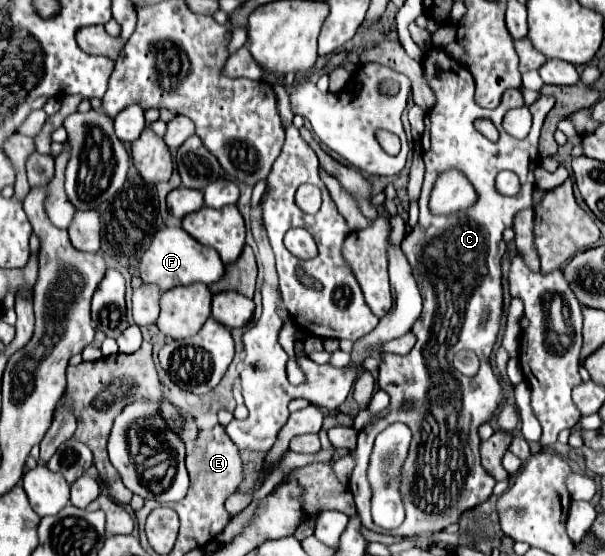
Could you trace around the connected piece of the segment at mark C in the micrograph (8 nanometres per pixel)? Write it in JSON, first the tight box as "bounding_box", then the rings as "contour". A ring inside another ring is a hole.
{"bounding_box":[348,49,554,537],"contour":[[[432,49],[426,53],[424,57],[424,77],[428,79],[432,91],[436,93],[436,105],[432,111],[426,113],[426,131],[422,135],[422,149],[424,149],[424,163],[426,163],[426,177],[424,177],[424,185],[422,185],[422,193],[420,193],[420,221],[416,223],[416,227],[410,231],[410,235],[406,235],[406,239],[402,241],[402,251],[408,257],[412,271],[414,271],[414,279],[418,281],[422,299],[424,299],[424,309],[420,319],[414,323],[412,331],[416,335],[416,345],[412,347],[412,351],[408,355],[384,355],[382,357],[382,365],[380,365],[380,375],[378,375],[378,385],[380,389],[384,389],[390,395],[390,413],[386,417],[382,417],[376,425],[372,427],[364,427],[358,435],[358,445],[354,449],[356,453],[356,467],[354,473],[350,477],[348,489],[354,495],[354,503],[358,509],[358,517],[362,521],[364,527],[376,531],[376,533],[386,533],[386,535],[400,535],[400,537],[408,537],[408,535],[416,535],[422,531],[442,531],[444,527],[448,527],[450,523],[456,523],[460,519],[460,515],[466,509],[472,509],[480,503],[484,503],[496,481],[484,471],[484,467],[480,465],[480,453],[478,453],[478,427],[482,423],[488,423],[494,417],[494,411],[500,405],[502,399],[502,387],[490,367],[490,353],[492,347],[496,343],[498,337],[498,327],[500,327],[500,315],[502,315],[502,273],[500,273],[500,257],[506,251],[506,243],[502,241],[502,231],[512,227],[514,223],[514,215],[522,209],[532,207],[532,191],[534,191],[534,175],[532,169],[536,167],[536,159],[538,157],[538,137],[540,137],[540,127],[544,123],[544,117],[548,115],[548,111],[554,105],[554,97],[546,97],[542,95],[534,105],[530,105],[530,113],[532,113],[532,129],[528,133],[526,139],[516,139],[512,135],[508,135],[502,127],[502,119],[510,109],[516,107],[524,107],[524,97],[520,89],[508,89],[502,97],[502,103],[496,109],[482,109],[476,105],[474,101],[474,79],[470,75],[468,69],[464,69],[456,59],[448,57],[444,51],[440,49]],[[478,117],[486,117],[490,121],[494,121],[494,125],[500,131],[500,139],[496,143],[488,141],[482,133],[478,133],[474,129],[474,119]],[[446,169],[460,169],[476,187],[478,191],[478,201],[472,209],[464,211],[464,213],[456,213],[450,217],[436,217],[430,213],[428,203],[430,191],[434,185],[436,175],[440,175]],[[502,171],[514,171],[520,177],[522,189],[516,197],[504,197],[496,191],[496,175]],[[460,349],[472,349],[478,357],[480,357],[480,371],[474,377],[464,377],[460,371],[454,369],[452,365],[452,357],[454,353],[458,353]],[[404,399],[412,399],[414,407],[410,411],[402,411],[398,407],[400,401]],[[402,421],[412,429],[412,447],[410,447],[410,455],[404,463],[404,481],[402,481],[402,497],[404,497],[404,505],[406,505],[406,519],[400,525],[400,529],[394,531],[386,531],[380,529],[378,525],[374,525],[372,517],[370,517],[370,485],[366,479],[366,469],[368,469],[368,459],[372,453],[372,445],[374,445],[374,437],[384,431],[388,425]]]}

